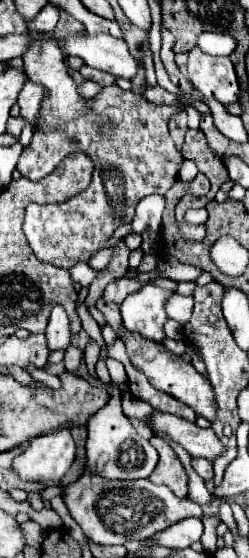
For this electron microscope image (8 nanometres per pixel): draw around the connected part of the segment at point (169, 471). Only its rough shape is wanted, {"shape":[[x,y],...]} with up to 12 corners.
{"shape":[[163,438],[150,443],[159,464],[149,476],[153,484],[169,486],[187,496],[187,472]]}

